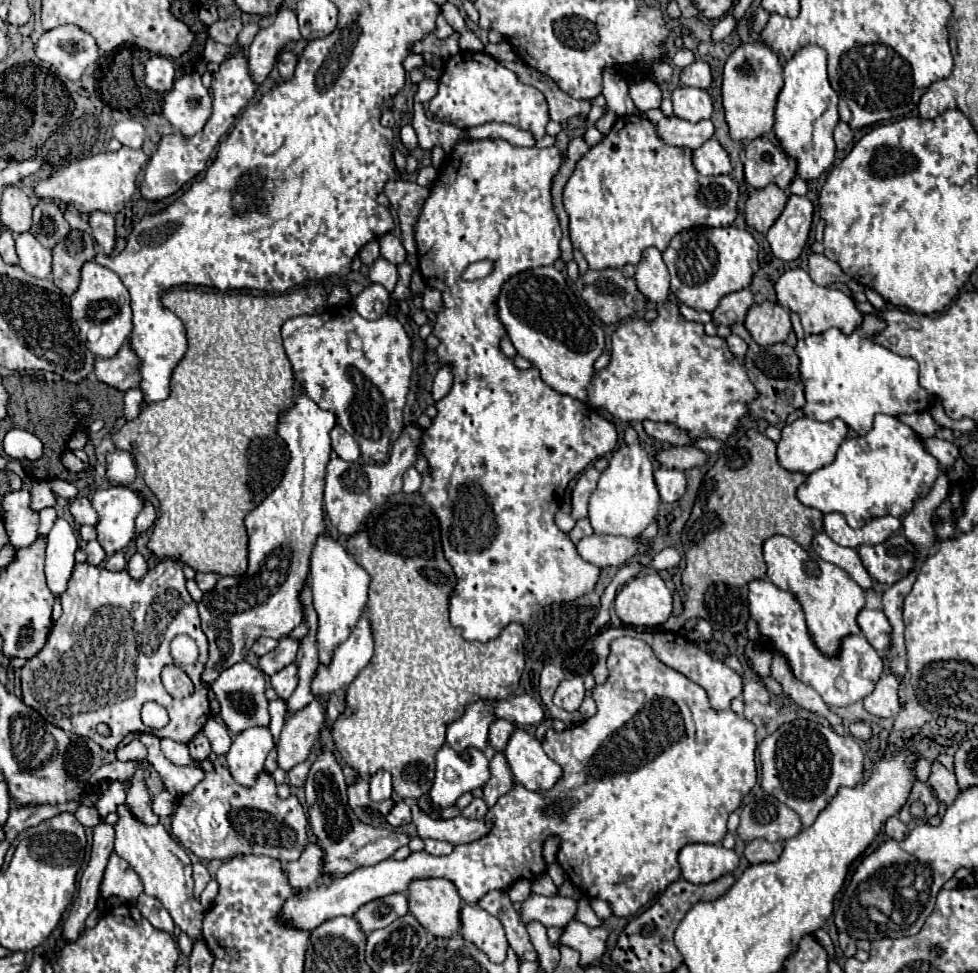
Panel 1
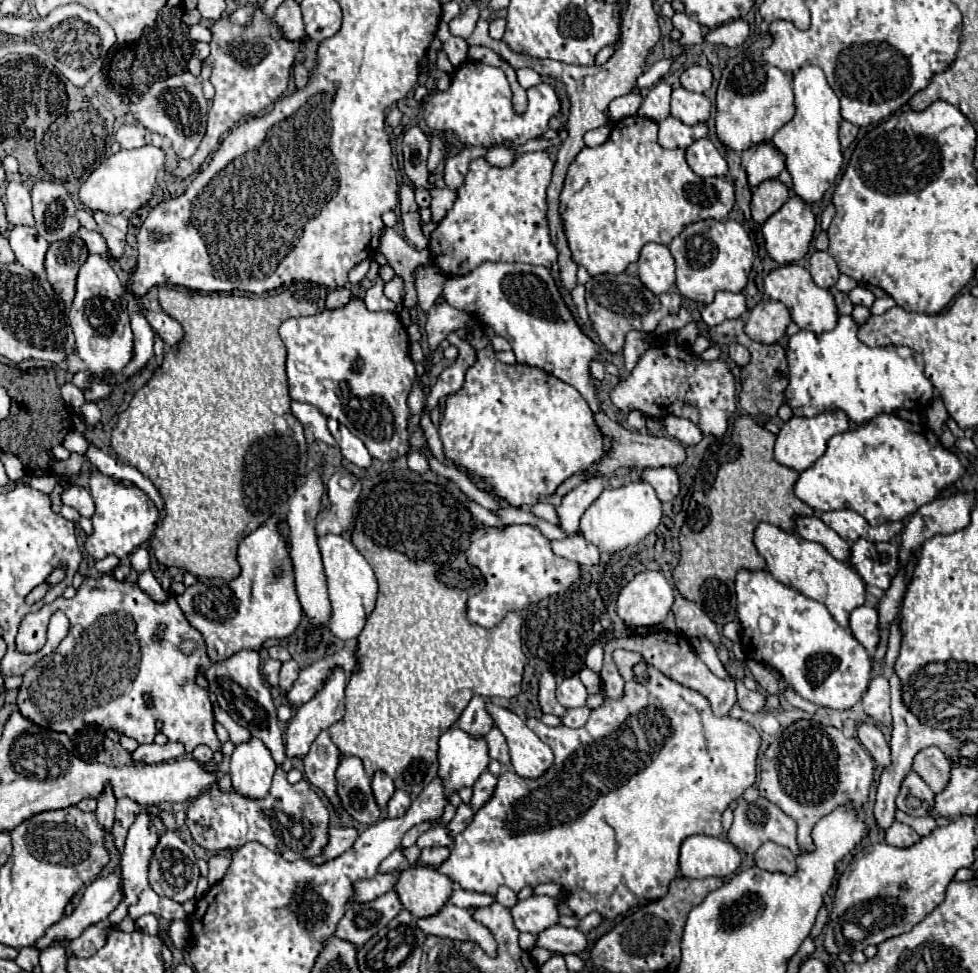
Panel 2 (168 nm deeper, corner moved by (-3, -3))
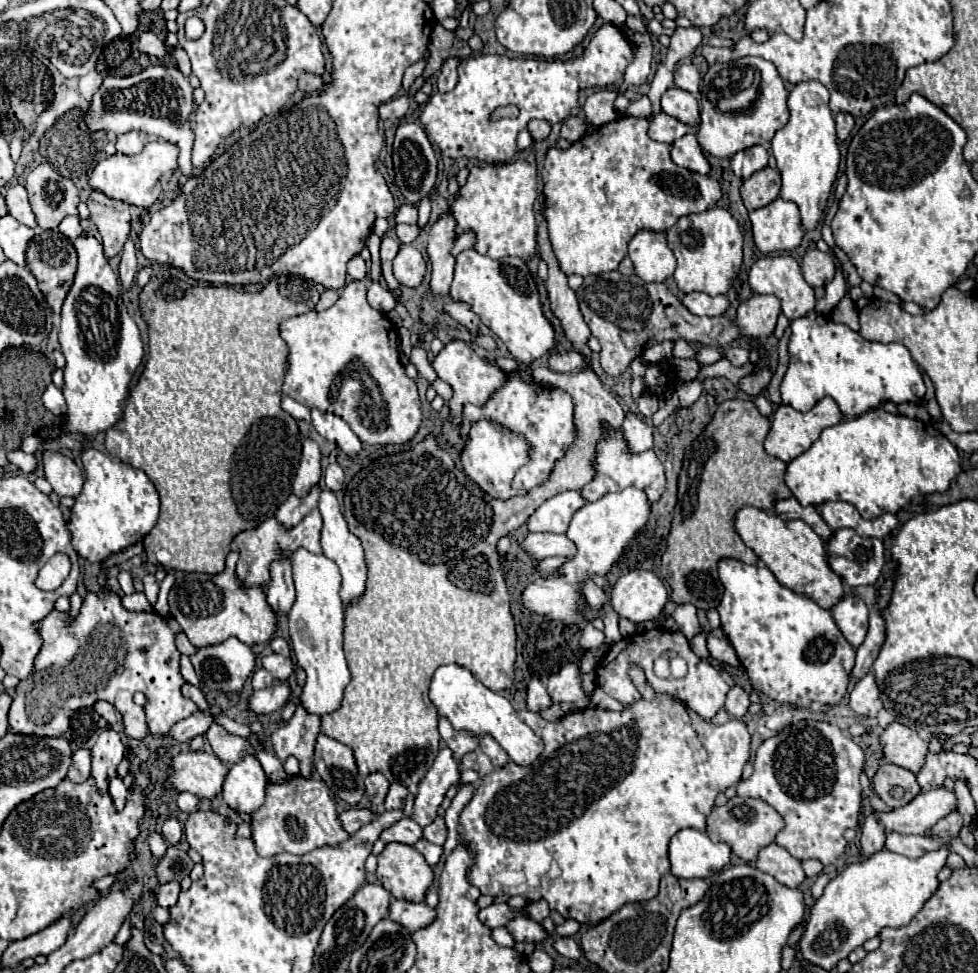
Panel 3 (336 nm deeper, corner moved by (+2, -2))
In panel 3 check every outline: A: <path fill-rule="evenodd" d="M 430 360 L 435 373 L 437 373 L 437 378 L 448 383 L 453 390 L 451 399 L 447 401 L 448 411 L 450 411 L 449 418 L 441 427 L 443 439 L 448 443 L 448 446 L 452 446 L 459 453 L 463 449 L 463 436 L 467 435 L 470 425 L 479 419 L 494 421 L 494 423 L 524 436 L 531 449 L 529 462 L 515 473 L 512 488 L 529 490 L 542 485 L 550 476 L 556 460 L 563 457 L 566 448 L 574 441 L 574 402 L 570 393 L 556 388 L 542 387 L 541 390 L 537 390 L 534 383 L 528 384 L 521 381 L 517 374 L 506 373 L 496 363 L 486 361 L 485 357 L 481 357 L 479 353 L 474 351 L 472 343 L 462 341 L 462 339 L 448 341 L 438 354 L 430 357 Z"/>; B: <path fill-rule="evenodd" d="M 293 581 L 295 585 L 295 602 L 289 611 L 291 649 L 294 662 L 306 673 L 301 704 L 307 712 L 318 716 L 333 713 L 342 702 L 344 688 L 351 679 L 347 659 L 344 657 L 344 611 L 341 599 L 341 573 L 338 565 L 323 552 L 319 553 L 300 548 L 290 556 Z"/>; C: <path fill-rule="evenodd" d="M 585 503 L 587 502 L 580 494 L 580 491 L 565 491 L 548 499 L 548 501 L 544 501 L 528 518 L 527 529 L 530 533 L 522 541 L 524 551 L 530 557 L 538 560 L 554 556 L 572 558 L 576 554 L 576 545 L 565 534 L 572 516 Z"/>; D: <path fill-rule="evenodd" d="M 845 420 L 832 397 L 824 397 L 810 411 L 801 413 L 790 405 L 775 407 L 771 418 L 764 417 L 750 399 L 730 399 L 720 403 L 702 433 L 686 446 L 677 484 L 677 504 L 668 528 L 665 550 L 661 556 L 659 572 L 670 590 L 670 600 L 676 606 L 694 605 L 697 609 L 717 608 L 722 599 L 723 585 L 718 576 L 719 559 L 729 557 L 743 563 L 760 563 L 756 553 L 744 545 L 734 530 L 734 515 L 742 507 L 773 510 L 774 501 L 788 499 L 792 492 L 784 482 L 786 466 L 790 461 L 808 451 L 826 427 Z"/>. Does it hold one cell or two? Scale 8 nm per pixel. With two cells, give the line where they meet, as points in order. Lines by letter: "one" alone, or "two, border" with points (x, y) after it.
A: two, border (509, 373), (503, 385), (481, 406), (467, 403), (462, 408), (460, 425), (448, 420)
B: one
C: two, border (530, 532), (549, 531), (564, 534)
D: two, border (771, 418), (769, 431), (763, 440), (763, 448), (771, 456), (775, 456), (787, 463)

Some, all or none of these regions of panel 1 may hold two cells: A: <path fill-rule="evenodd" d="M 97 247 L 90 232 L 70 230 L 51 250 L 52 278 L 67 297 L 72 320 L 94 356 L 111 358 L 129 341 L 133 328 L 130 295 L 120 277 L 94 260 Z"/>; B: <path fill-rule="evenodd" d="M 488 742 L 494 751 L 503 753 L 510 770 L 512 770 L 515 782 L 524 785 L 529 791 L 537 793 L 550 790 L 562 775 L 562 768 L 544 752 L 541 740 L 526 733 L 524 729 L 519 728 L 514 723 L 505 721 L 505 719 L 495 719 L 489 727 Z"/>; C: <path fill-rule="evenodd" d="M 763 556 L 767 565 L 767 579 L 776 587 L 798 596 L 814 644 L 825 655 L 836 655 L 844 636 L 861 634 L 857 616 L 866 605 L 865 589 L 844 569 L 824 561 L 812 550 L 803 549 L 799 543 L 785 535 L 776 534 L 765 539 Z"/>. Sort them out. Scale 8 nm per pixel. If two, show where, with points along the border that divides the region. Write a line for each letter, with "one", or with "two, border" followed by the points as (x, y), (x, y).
A: two, border (93, 260), (88, 260), (80, 268), (78, 286), (68, 299)
B: two, border (517, 726), (508, 736), (503, 752)
C: one

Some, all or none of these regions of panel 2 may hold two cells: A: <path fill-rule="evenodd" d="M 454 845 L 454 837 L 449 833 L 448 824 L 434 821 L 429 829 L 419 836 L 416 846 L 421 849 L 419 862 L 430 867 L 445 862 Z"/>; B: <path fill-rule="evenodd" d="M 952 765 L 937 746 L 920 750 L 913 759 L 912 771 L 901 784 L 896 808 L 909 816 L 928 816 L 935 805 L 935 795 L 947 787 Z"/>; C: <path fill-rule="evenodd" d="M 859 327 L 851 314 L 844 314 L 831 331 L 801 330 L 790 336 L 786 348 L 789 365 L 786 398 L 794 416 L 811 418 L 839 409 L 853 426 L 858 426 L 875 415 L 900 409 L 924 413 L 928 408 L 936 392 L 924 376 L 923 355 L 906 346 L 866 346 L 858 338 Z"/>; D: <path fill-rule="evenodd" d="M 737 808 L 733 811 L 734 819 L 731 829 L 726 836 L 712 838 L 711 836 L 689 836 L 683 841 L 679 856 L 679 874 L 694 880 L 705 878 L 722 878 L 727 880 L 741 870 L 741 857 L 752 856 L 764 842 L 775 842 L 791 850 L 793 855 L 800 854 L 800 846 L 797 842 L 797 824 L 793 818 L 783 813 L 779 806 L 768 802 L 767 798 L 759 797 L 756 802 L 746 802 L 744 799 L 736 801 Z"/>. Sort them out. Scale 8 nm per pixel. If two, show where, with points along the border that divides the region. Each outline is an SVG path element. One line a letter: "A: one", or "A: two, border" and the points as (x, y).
A: two, border (450, 848), (448, 846), (433, 846), (421, 849)
B: two, border (912, 771), (925, 782), (935, 794)
C: one
D: two, border (724, 837), (734, 845), (743, 854)

